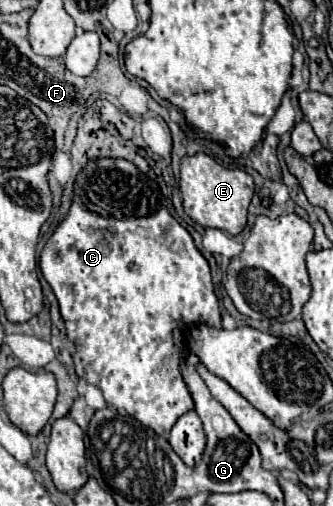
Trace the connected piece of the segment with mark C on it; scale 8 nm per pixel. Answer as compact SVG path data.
M96 158L94 162L88 162L76 174L74 196L72 196L72 206L70 206L68 214L56 226L54 234L48 238L48 242L40 254L40 270L42 270L42 276L46 278L46 282L50 284L50 288L54 290L56 298L58 298L60 314L62 314L64 326L66 326L66 336L74 344L72 356L74 356L74 366L76 366L78 378L84 378L88 384L100 388L108 404L112 404L114 408L126 410L130 416L140 420L144 426L152 428L156 434L160 434L160 436L170 434L176 420L182 414L194 410L194 402L192 402L190 392L188 392L188 388L182 380L182 374L180 374L180 362L186 358L184 340L188 334L188 326L208 324L208 326L220 328L220 308L218 308L218 298L214 294L208 260L200 254L192 236L170 216L168 206L166 206L166 198L160 192L160 186L156 182L152 182L146 174L142 174L138 170L138 166L134 166L132 162L126 162L122 158Z

